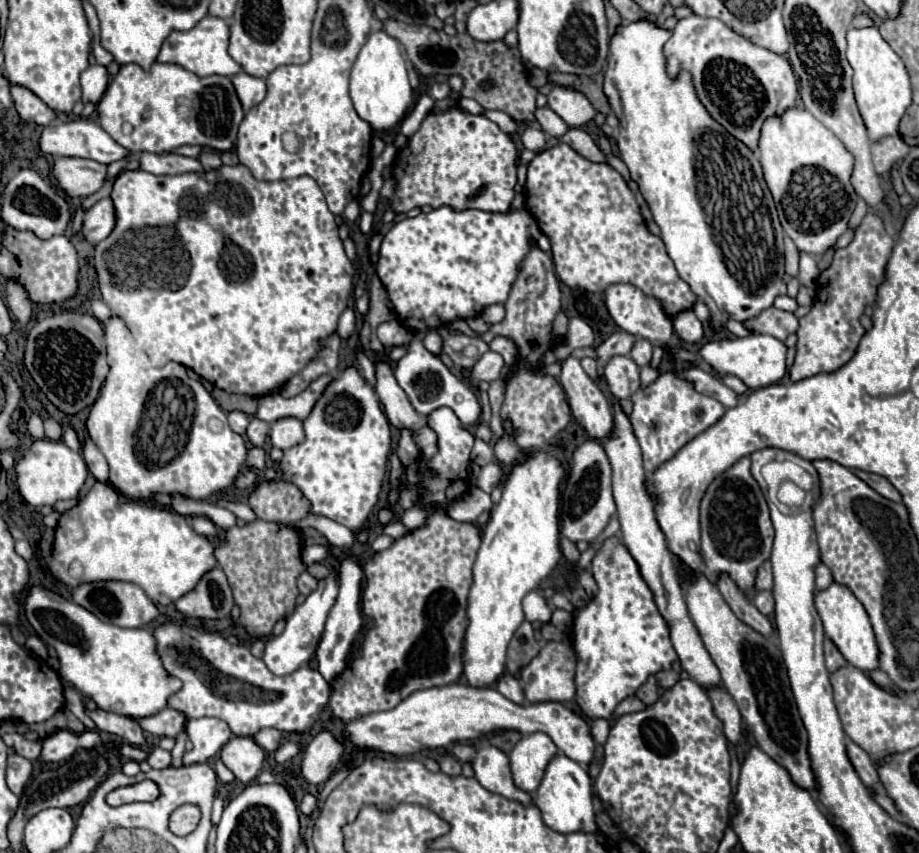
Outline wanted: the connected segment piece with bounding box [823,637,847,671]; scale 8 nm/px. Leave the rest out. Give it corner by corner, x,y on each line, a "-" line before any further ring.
825,637
825,663
827,663
827,669
829,671
835,671
837,667
843,667
847,665
845,657
839,653
839,649
833,645
833,641
829,637

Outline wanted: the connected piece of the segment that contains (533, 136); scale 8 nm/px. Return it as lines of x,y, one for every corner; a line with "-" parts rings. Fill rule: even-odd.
527,127
521,135
521,141
525,145
525,149
531,149
531,151
537,151
545,145
545,133
541,129
533,129
533,127

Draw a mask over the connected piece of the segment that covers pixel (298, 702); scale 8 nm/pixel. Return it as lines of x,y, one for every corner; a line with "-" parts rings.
167,623
167,625
157,627
153,635
157,635
157,651
161,651
165,669
183,681
181,691
177,691
177,695
173,695
173,699
169,699
169,707
185,711
187,719
219,717
229,723
233,735
253,737
265,727
273,727
273,729
287,731
287,733
301,733
301,731
309,729
313,723
317,723
319,715
327,709
329,683
323,679
323,675
317,669
299,667
291,675
277,677
265,667
265,663
259,657
251,655
251,651
247,647
231,645
219,633
195,631
185,625

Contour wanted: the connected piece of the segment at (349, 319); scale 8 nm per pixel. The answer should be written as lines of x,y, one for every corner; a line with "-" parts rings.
347,307
347,309
341,313
341,317
339,317
337,333
339,333
343,339
347,339
353,331
355,331
355,313
353,313
353,309

